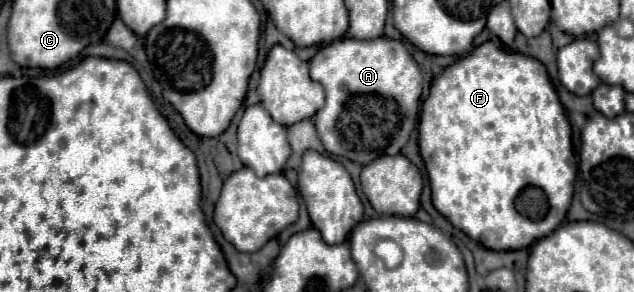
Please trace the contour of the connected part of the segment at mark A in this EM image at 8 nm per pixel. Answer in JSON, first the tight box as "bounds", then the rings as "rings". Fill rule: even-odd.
{"bounds":[309,37,423,165],"rings":[[[343,37],[329,45],[323,45],[317,55],[309,61],[309,67],[311,79],[319,81],[325,89],[325,105],[317,111],[313,123],[329,153],[367,165],[377,157],[397,155],[401,151],[401,147],[407,143],[411,131],[417,125],[423,83],[419,65],[401,41],[387,37],[379,37],[377,41],[353,41],[351,37]]]}

